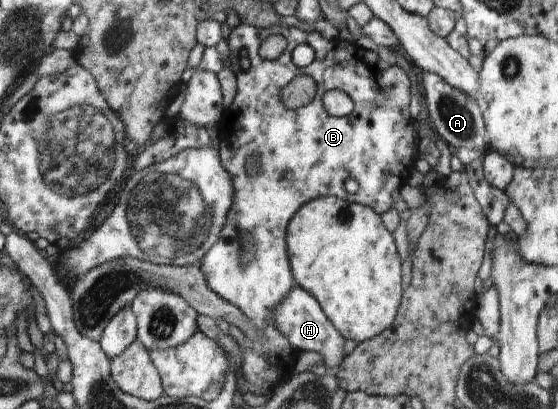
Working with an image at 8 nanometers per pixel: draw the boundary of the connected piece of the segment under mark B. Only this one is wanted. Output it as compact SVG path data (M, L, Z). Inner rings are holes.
M240 23L234 29L230 30L230 35L228 36L228 46L230 47L230 55L228 56L227 63L230 65L231 70L234 70L236 76L236 95L231 103L231 108L239 108L239 114L237 114L237 118L235 118L235 136L227 136L225 140L227 140L227 144L225 146L219 147L221 164L225 167L225 170L230 174L232 185L234 188L233 193L233 204L229 209L225 226L223 226L223 230L221 230L221 234L217 239L217 242L213 244L213 246L205 253L203 258L200 258L199 263L201 264L201 271L205 276L207 286L213 289L222 299L229 301L231 304L234 304L236 307L239 307L251 320L254 327L254 333L252 335L247 335L249 342L248 347L253 349L255 352L258 352L261 357L265 357L267 362L270 365L273 365L281 374L280 384L283 384L285 380L291 376L294 370L295 361L299 356L299 351L294 349L290 344L287 338L281 334L277 330L276 324L273 320L274 308L281 302L282 298L285 298L285 295L297 284L294 282L293 273L291 272L288 248L287 248L287 229L288 224L293 215L303 206L307 204L310 200L331 196L335 194L337 198L342 198L343 200L354 202L369 208L372 208L379 216L383 214L383 212L389 210L389 208L393 207L393 203L395 201L397 192L401 189L404 184L405 178L409 178L409 174L411 174L411 170L415 168L415 159L413 159L413 154L418 155L417 147L415 146L415 130L417 130L417 122L411 118L411 114L409 113L409 102L411 102L411 90L410 82L407 73L399 67L399 65L393 65L387 70L379 70L377 68L377 59L378 55L375 51L370 51L367 49L363 49L359 47L357 44L349 41L344 41L341 37L334 37L332 40L325 39L319 32L315 31L315 29L310 28L309 31L303 31L297 27L287 27L282 24L274 24L271 28L268 29L260 29L251 25L246 25L245 23ZM280 34L286 38L286 49L283 54L278 59L268 61L262 59L259 56L258 50L261 46L261 43L271 35ZM307 43L313 50L315 51L313 62L309 64L309 66L297 68L295 64L293 64L292 52L296 46L300 44ZM241 58L245 58L245 60L249 60L249 68L244 70L241 67ZM295 75L309 75L313 77L313 80L317 85L317 94L316 97L304 107L299 107L298 109L288 109L280 99L280 90L288 83L293 80ZM331 89L339 89L340 91L345 91L351 97L351 100L354 102L354 109L349 116L342 117L332 117L328 115L328 112L325 110L322 95L325 91L330 91ZM249 157L255 157L256 162L258 163L258 169L255 174L247 174L245 170L245 163ZM353 178L353 180L357 181L358 190L352 194L345 190L343 184L345 184L345 180Z

